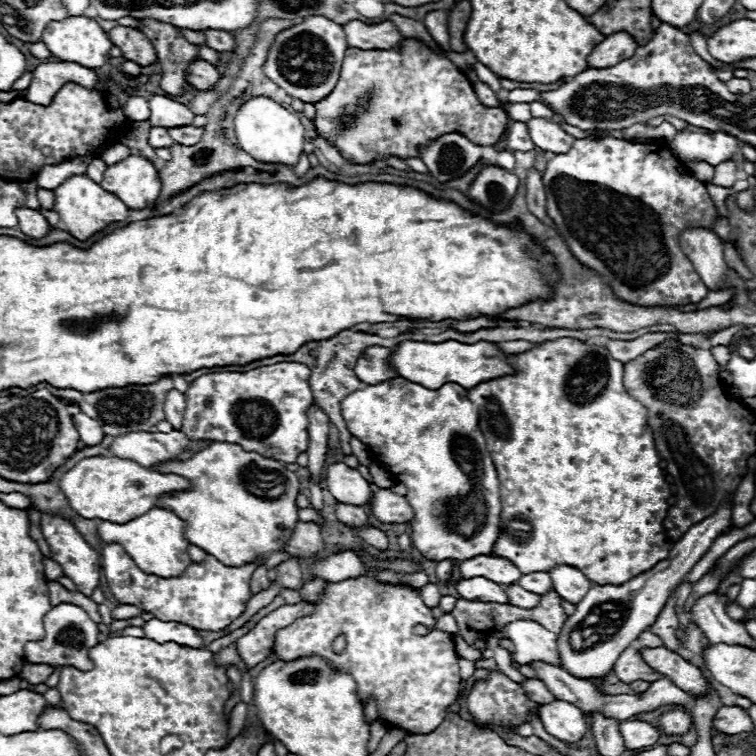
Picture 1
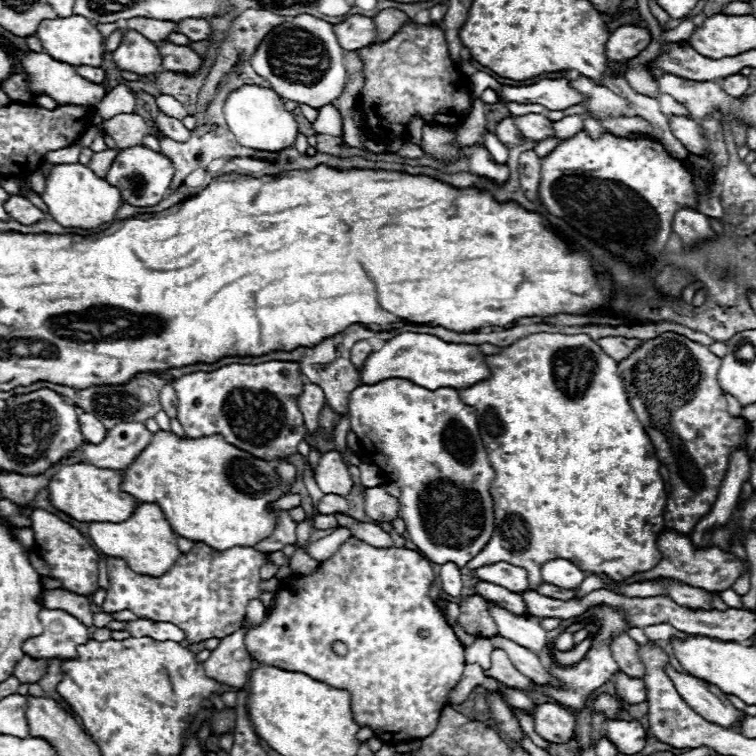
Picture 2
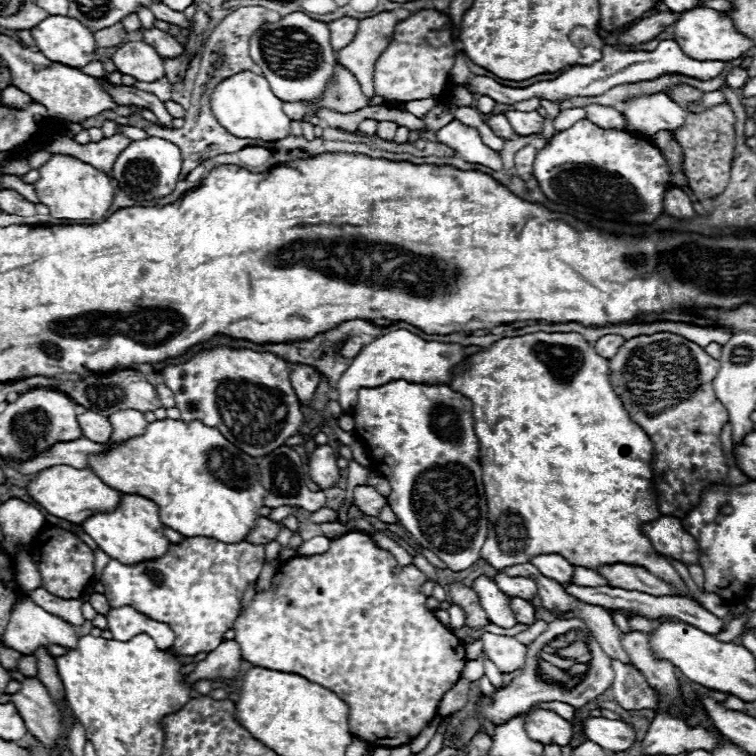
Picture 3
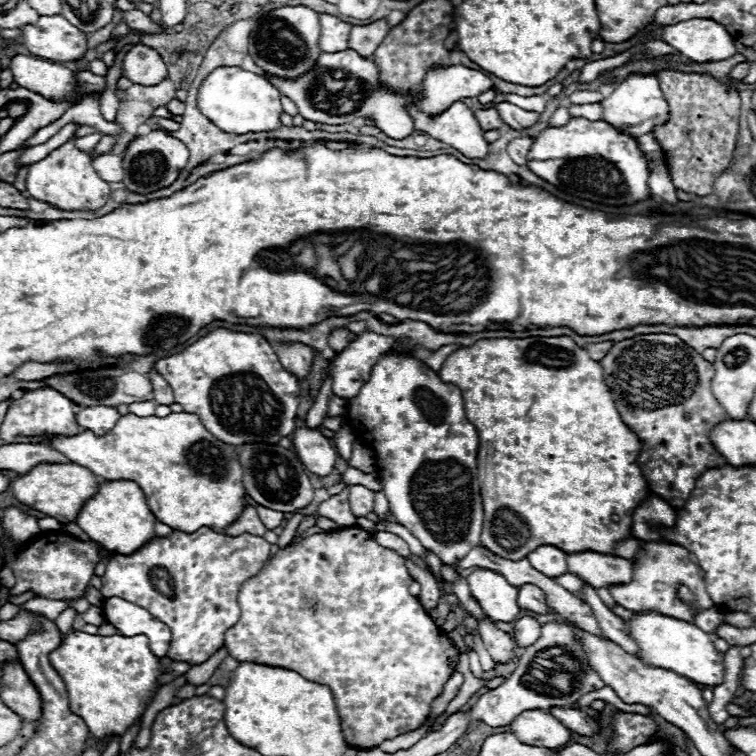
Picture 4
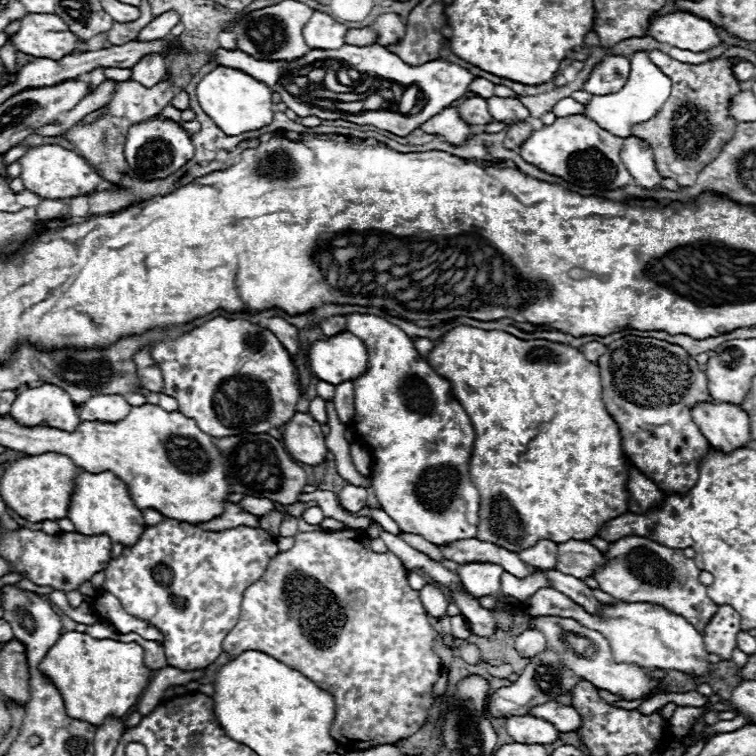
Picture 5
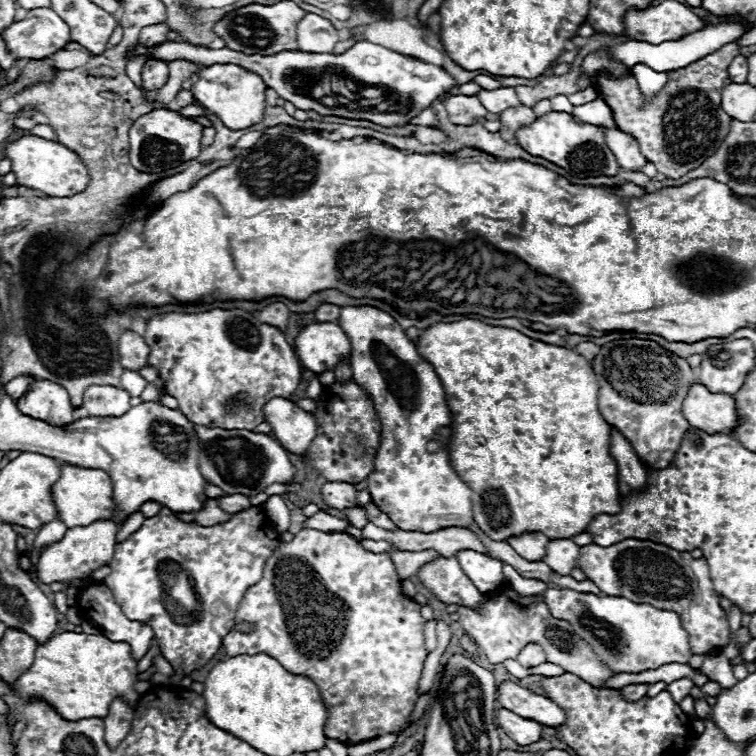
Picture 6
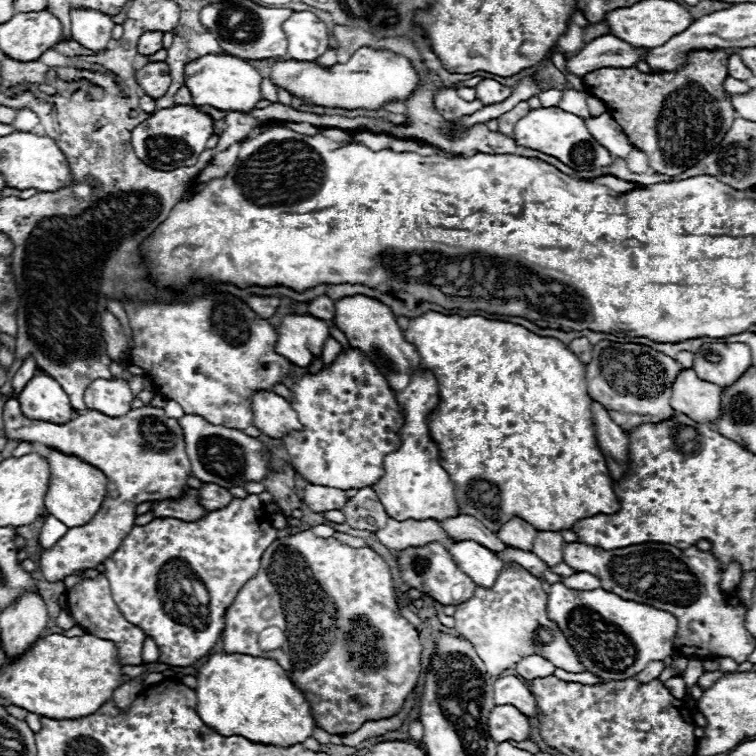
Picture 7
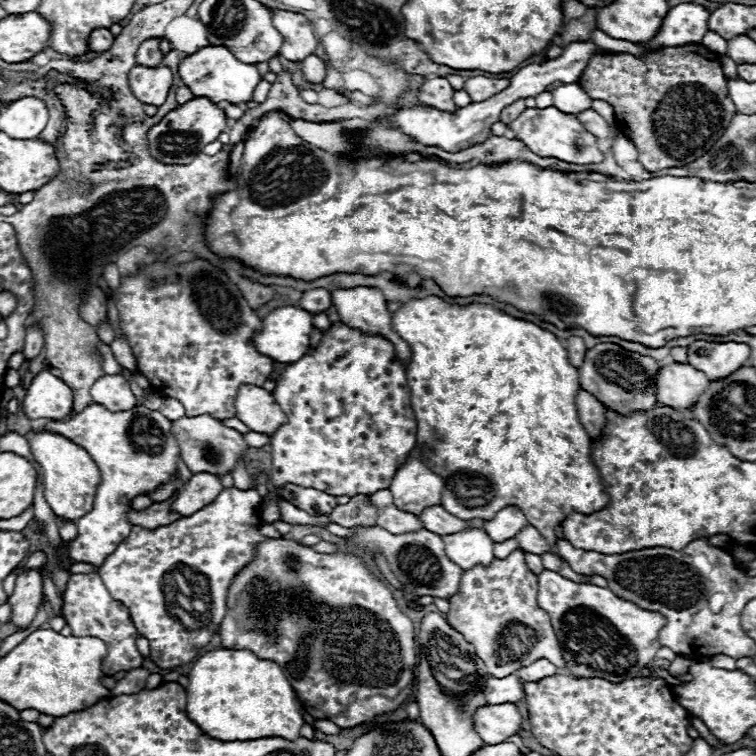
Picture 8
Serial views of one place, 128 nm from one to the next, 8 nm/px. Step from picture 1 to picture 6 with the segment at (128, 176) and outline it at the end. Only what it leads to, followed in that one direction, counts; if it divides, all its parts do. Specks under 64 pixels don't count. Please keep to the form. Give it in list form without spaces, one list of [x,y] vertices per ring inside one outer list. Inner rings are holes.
[[[158,108],[140,116],[140,120],[136,120],[128,130],[128,140],[130,140],[128,158],[130,158],[130,164],[140,172],[146,172],[146,174],[164,172],[180,166],[182,162],[198,158],[202,148],[200,138],[202,138],[202,126],[198,122],[194,122],[192,118],[184,118],[178,112]]]

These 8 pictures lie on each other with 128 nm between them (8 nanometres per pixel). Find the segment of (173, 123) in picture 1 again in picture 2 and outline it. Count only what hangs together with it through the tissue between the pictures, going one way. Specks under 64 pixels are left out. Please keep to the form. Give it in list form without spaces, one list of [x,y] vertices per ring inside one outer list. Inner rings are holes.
[[[160,94],[160,96],[156,98],[156,106],[158,106],[160,112],[164,112],[166,116],[172,116],[172,118],[176,118],[176,120],[184,120],[184,118],[188,116],[186,108],[184,108],[176,98],[172,98],[172,96],[168,96],[168,94]]]

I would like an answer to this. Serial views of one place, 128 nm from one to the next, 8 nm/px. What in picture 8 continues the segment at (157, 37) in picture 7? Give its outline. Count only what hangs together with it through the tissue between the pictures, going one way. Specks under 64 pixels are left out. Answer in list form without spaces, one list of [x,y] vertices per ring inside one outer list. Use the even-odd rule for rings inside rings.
[[[160,38],[144,40],[136,52],[136,62],[142,66],[158,66],[162,62],[162,52],[160,52]]]

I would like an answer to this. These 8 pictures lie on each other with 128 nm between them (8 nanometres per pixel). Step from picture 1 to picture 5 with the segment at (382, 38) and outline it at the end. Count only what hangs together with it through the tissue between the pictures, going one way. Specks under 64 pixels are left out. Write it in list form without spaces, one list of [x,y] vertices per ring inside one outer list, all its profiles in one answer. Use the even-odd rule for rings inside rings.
[[[314,10],[310,22],[304,26],[304,40],[310,48],[318,50],[338,50],[342,48],[346,26],[336,22],[330,14]]]

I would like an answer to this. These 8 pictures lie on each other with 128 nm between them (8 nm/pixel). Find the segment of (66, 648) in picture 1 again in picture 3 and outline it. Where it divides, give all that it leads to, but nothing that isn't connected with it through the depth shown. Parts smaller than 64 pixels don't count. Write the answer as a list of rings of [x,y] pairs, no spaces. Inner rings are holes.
[[[20,598],[18,604],[14,606],[14,612],[12,612],[12,620],[10,620],[10,626],[6,628],[6,634],[4,634],[4,642],[8,644],[8,648],[14,648],[18,650],[20,654],[34,654],[36,648],[48,648],[52,644],[58,644],[58,646],[64,646],[64,648],[76,648],[76,640],[80,636],[76,634],[74,626],[66,620],[62,620],[60,616],[56,614],[50,614],[46,612],[44,608],[36,606],[30,598]]]

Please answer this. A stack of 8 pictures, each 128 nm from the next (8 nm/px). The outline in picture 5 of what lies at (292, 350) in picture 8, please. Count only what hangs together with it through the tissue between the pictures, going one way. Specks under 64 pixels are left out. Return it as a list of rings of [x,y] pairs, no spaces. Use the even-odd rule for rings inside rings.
[[[350,332],[318,340],[310,350],[310,368],[320,380],[334,386],[356,380],[368,368],[368,348]]]

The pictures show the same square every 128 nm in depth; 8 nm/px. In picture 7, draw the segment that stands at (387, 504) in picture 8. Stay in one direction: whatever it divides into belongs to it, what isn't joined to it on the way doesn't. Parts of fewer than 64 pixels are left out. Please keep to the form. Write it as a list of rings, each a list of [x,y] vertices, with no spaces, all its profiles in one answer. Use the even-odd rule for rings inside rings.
[[[388,518],[388,524],[380,530],[378,538],[388,550],[400,552],[404,548],[420,548],[420,544],[430,544],[432,540],[440,540],[440,544],[448,546],[456,540],[450,538],[444,528],[436,520],[406,520],[398,522],[394,518]]]

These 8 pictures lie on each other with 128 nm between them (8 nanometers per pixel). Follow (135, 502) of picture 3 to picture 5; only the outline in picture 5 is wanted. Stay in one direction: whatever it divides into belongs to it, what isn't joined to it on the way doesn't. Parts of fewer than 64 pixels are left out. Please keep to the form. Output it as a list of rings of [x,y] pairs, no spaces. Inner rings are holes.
[[[80,472],[76,478],[76,490],[70,500],[68,518],[74,522],[76,530],[86,536],[98,536],[106,534],[112,544],[122,544],[124,548],[128,544],[136,544],[140,540],[140,532],[144,532],[146,522],[142,510],[138,510],[130,498],[128,486],[116,478],[112,472]]]

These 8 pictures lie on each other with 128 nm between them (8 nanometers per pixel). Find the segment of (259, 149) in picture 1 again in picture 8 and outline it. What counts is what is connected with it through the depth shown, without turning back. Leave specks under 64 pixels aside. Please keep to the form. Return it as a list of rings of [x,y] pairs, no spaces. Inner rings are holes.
[[[206,46],[198,50],[196,54],[190,54],[184,58],[178,66],[182,82],[190,88],[190,92],[196,98],[208,98],[214,104],[226,100],[230,104],[240,104],[240,102],[250,102],[254,96],[254,90],[258,82],[262,80],[262,74],[258,72],[256,64],[244,64],[240,62],[228,48],[224,46]]]

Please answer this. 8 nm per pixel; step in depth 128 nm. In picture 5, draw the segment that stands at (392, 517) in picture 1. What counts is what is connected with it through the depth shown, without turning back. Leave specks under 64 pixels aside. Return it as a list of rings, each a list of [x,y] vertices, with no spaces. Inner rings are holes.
[[[346,484],[340,492],[338,492],[338,500],[340,504],[348,510],[348,512],[358,512],[366,506],[366,498],[368,498],[368,490],[362,486],[352,486]]]

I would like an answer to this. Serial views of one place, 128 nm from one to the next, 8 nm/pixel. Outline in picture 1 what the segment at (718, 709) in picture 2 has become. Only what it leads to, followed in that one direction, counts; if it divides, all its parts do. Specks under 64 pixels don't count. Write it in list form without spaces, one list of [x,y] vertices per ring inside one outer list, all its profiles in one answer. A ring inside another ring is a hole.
[[[664,646],[640,648],[640,656],[650,668],[654,668],[662,676],[674,680],[674,684],[678,688],[692,692],[694,696],[698,696],[706,690],[706,680],[704,680],[702,672],[696,666],[692,666],[690,662],[686,662],[682,656],[678,656],[676,652],[664,648]]]

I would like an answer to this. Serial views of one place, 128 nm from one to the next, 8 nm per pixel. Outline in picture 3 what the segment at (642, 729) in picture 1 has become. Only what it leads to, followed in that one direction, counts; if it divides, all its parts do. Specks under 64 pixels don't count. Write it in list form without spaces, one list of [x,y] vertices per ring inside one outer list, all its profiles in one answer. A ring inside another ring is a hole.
[[[588,718],[584,722],[584,734],[588,740],[594,740],[604,750],[624,752],[636,740],[636,730],[622,720],[608,718]]]

